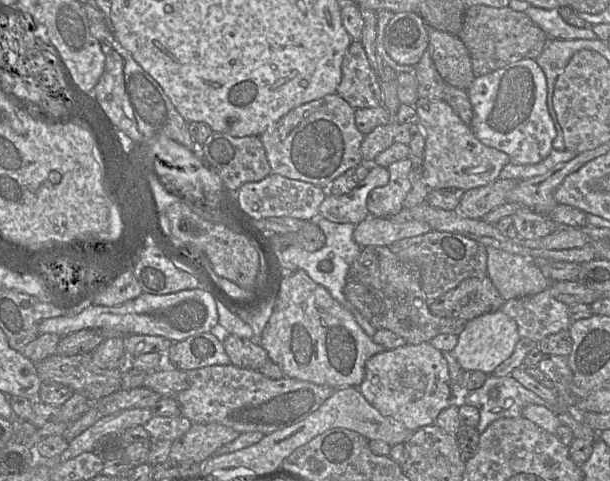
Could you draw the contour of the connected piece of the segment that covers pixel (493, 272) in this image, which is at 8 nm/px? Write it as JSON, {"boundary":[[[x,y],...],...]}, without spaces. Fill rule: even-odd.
{"boundary":[[[491,246],[486,247],[486,250],[487,274],[505,301],[537,294],[549,287],[551,282],[534,263],[534,260],[530,260],[521,255],[511,254]]]}

